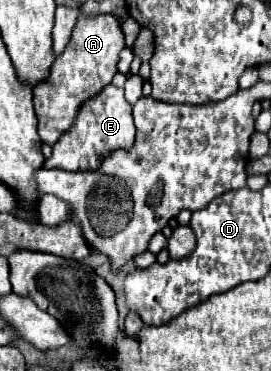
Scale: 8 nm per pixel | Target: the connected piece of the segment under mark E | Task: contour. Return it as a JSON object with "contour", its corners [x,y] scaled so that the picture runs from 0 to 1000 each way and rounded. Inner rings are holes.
{"contour":[[[399,229],[376,256],[317,272],[295,299],[288,321],[251,358],[221,369],[199,391],[199,418],[162,439],[170,456],[244,456],[244,461],[310,461],[310,456],[362,456],[369,423],[399,418],[443,396],[487,396],[494,385],[494,326],[487,326],[487,283],[458,267],[458,240]],[[339,305],[339,310],[325,310]]]}

